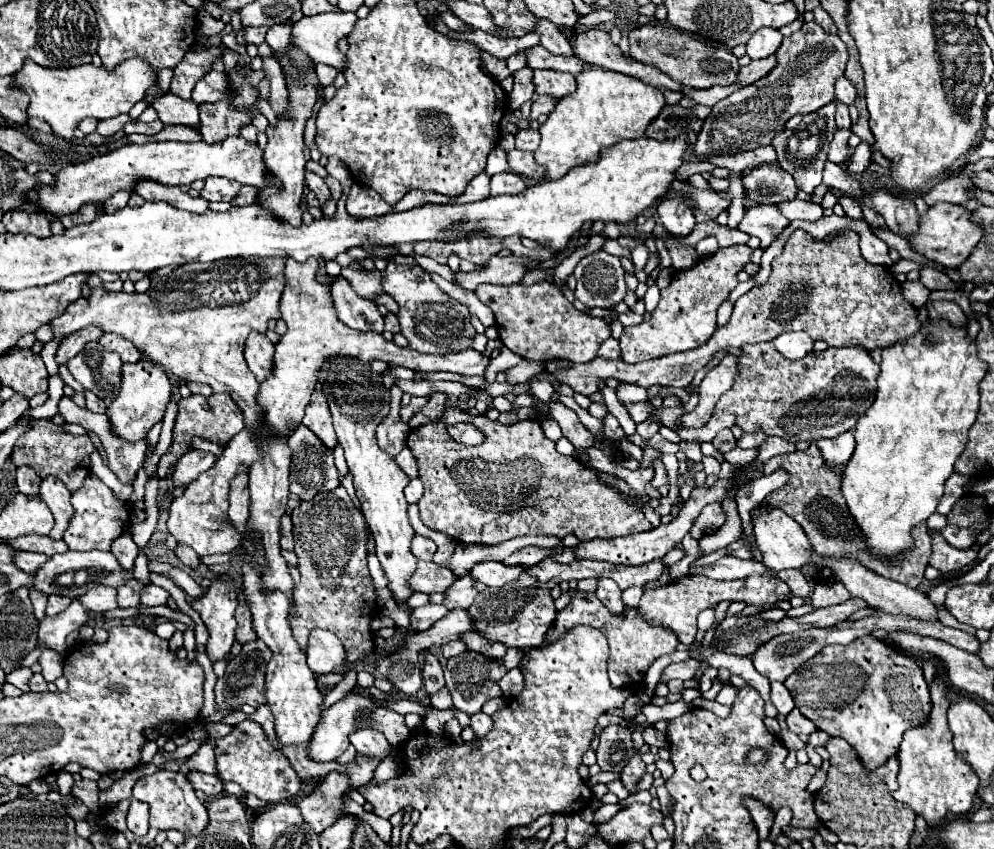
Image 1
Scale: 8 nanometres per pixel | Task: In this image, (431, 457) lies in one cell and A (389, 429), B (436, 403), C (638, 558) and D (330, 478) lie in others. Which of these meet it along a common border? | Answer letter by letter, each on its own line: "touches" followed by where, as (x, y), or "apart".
A: touches (406, 437)
B: touches (426, 425)
C: touches (617, 537)
D: apart

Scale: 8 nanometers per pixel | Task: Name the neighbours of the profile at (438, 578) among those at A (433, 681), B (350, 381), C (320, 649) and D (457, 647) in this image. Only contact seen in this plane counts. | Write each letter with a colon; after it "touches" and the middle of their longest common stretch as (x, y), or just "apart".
A: apart
B: touches (411, 576)
C: apart
D: apart

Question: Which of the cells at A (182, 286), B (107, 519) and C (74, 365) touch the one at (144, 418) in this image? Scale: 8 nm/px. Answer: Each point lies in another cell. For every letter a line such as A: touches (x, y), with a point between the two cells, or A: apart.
A: touches (163, 368)
B: apart
C: touches (120, 382)

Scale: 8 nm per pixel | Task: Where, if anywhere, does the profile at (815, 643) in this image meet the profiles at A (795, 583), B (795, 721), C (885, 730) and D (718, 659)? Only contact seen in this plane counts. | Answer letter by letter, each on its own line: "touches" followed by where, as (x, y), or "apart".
A: apart
B: apart
C: touches (828, 645)
D: touches (759, 671)

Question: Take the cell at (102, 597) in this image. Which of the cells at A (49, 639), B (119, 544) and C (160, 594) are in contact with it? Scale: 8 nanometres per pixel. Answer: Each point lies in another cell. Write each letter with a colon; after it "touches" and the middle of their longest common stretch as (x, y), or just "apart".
A: touches (84, 605)
B: apart
C: apart

